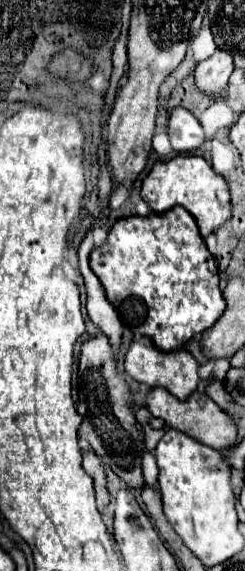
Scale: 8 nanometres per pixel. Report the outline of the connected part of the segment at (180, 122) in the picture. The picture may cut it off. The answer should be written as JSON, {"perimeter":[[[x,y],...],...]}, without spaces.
{"perimeter":[[[174,107],[168,117],[168,139],[174,151],[190,152],[204,143],[204,131],[188,109]]]}

